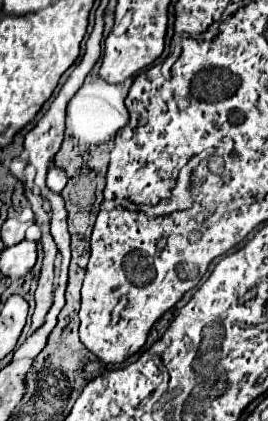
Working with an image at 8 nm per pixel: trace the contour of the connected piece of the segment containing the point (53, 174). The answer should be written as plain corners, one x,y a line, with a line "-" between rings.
52,166
52,168
50,168
50,172
48,172
48,178
46,178
48,188
50,188
52,192
62,192
62,190
64,190
64,186
66,186
66,182
68,182
66,172
64,172
62,168

